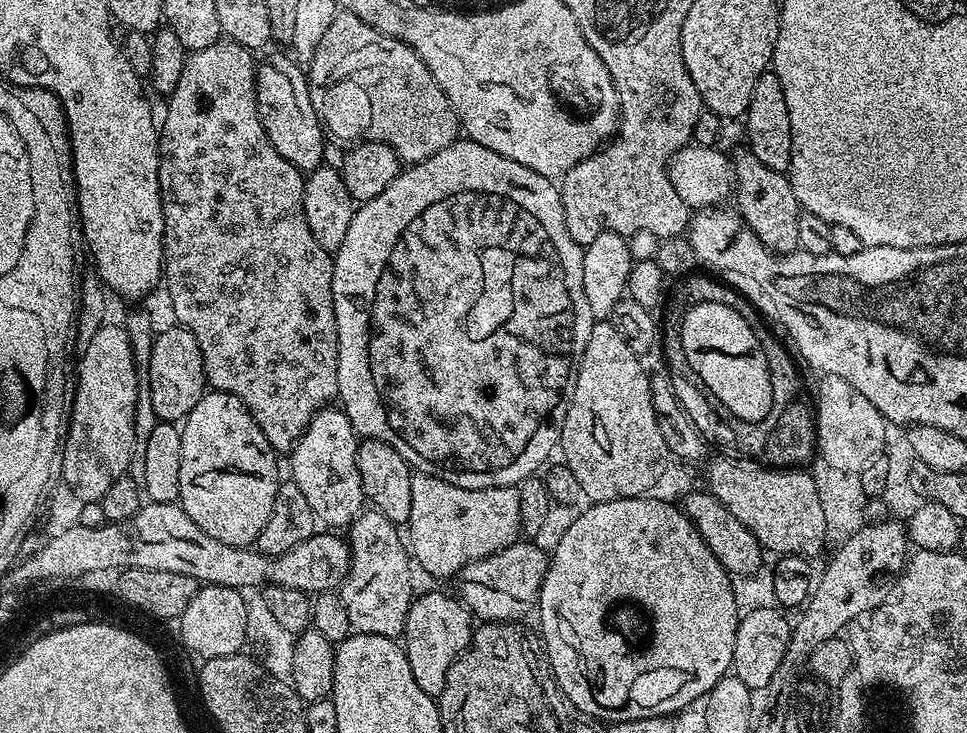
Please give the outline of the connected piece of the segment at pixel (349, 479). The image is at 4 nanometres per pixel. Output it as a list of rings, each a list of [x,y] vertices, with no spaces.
[[[329,406],[314,414],[290,453],[290,479],[306,494],[306,502],[310,502],[317,521],[332,530],[347,529],[366,508],[356,461],[357,443],[358,437],[348,416],[339,407]]]

